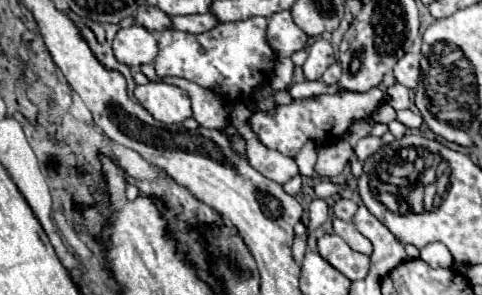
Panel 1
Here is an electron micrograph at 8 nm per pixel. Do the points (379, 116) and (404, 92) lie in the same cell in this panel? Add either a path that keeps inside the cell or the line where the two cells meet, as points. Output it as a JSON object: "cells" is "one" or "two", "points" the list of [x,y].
{"cells":"two","points":[[385,102],[388,102],[390,105],[392,105],[392,107],[397,112]]}

